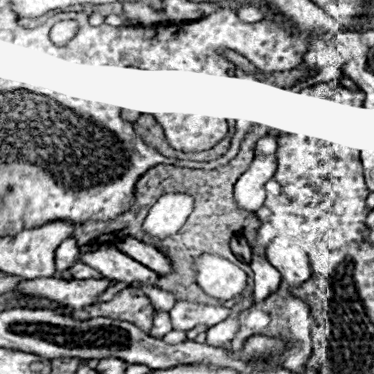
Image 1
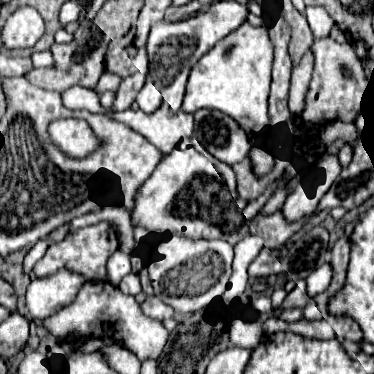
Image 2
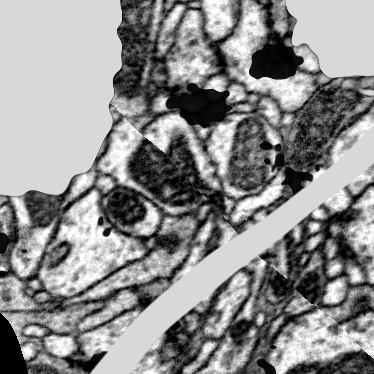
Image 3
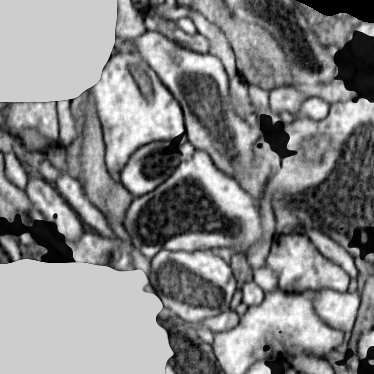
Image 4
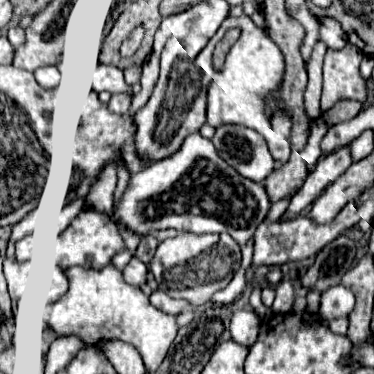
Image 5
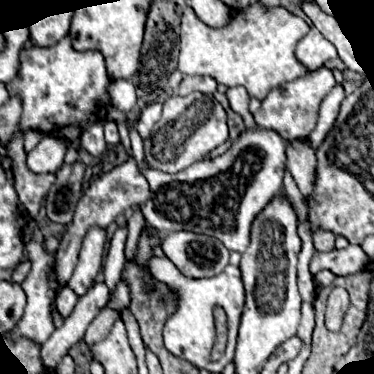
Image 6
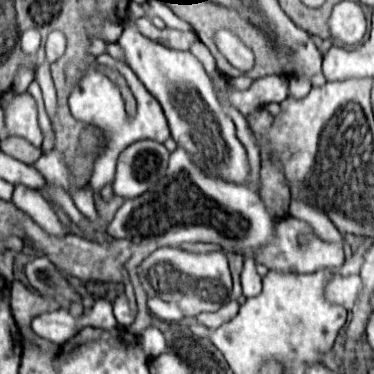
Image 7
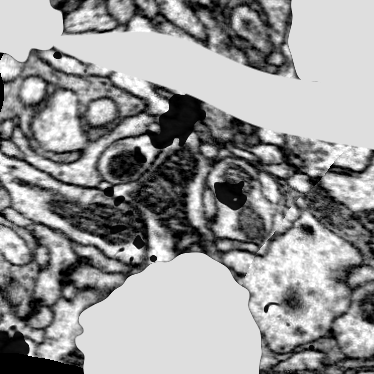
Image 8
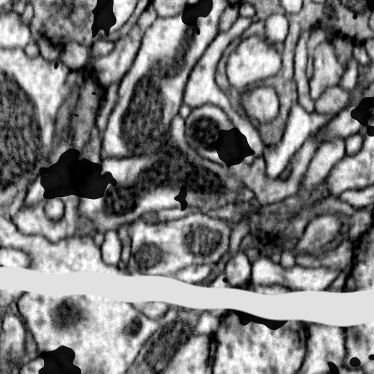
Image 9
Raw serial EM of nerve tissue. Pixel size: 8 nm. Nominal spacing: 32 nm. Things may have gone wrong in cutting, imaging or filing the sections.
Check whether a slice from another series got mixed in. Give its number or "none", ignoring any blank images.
1

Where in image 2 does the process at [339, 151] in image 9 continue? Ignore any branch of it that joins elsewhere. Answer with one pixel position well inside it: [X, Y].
[303, 203]

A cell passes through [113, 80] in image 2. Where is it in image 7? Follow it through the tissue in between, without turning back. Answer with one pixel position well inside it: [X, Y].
[275, 89]

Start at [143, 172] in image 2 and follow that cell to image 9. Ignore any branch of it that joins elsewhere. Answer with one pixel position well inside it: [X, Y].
[9, 152]

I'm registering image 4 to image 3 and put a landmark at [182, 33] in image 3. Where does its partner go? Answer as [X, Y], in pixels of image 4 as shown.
[329, 266]

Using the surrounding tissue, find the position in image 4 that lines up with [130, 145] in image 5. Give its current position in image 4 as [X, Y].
[261, 166]

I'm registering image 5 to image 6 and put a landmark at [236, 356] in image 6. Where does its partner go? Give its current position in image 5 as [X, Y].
[218, 21]

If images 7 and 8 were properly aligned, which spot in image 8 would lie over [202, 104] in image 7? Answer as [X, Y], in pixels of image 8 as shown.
[64, 216]

